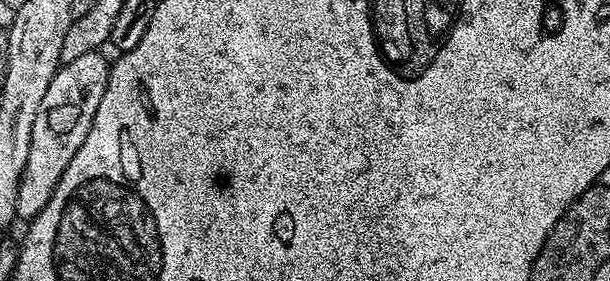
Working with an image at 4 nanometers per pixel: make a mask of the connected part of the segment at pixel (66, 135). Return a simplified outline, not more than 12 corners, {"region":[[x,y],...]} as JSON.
{"region":[[109,59],[62,64],[33,121],[17,215],[53,197],[107,92]]}

